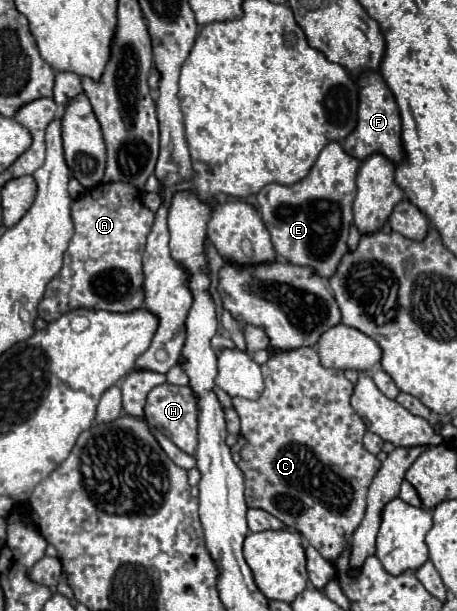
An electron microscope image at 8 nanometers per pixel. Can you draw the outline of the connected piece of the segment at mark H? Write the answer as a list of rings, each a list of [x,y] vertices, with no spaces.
[[[158,385],[150,391],[148,401],[146,401],[146,421],[150,427],[158,427],[178,449],[182,449],[188,455],[194,455],[196,445],[198,445],[198,419],[196,419],[196,399],[190,391],[190,387],[180,387],[180,385]]]

